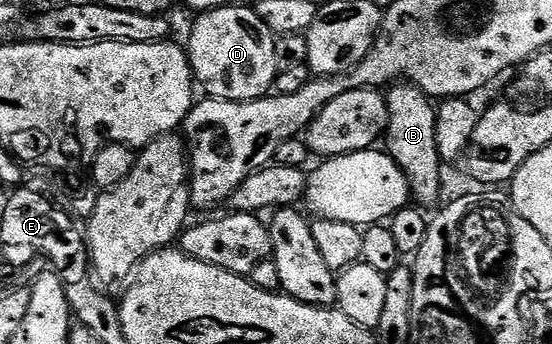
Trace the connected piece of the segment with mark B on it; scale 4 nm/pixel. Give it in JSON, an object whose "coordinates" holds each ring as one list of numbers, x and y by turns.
{"coordinates":[[405,80,391,85,385,91,390,106,390,119,384,131,385,153,404,172,410,182,410,197,419,207,427,208,442,194,442,170,444,163,438,155,436,144,436,106,419,86]]}

